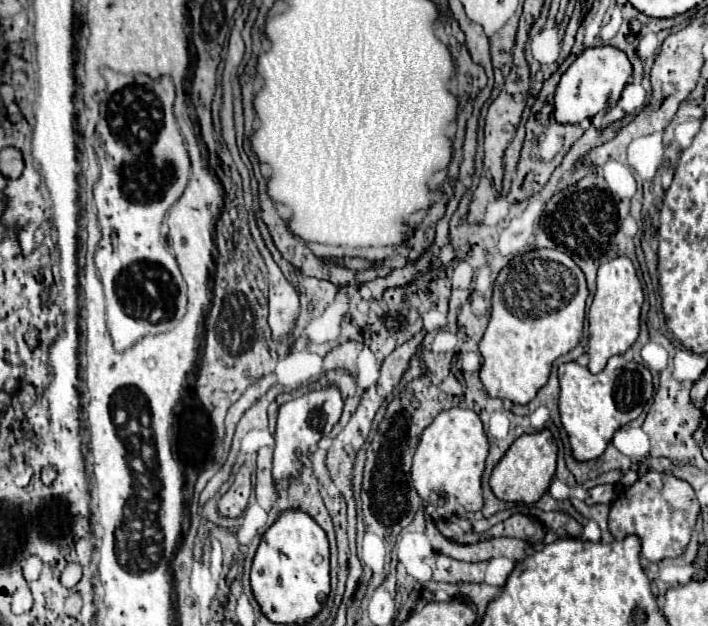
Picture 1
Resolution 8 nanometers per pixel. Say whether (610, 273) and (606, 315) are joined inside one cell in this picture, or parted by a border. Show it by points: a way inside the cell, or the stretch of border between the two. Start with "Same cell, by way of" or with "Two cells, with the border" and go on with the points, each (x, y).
Same cell, by way of (613, 294)

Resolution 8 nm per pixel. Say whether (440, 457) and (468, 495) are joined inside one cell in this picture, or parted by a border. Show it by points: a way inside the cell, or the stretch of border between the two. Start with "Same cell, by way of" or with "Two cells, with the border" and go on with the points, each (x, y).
Same cell, by way of (455, 476)

